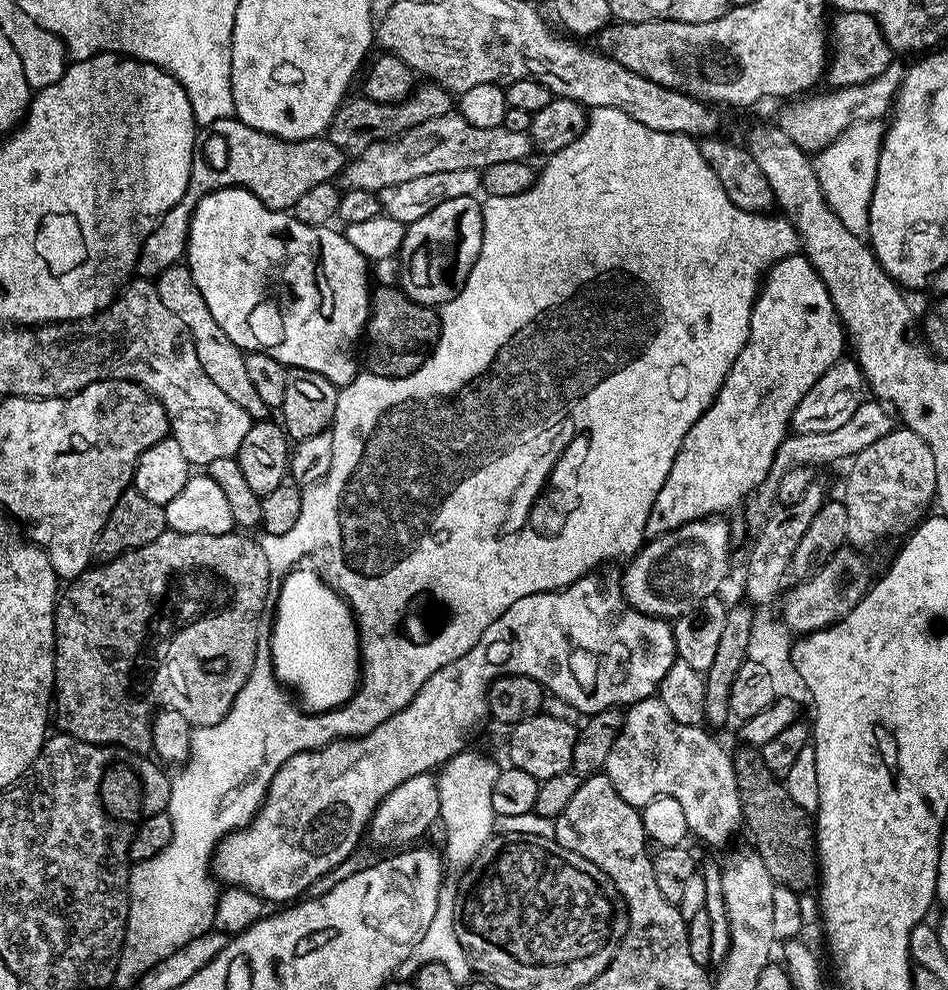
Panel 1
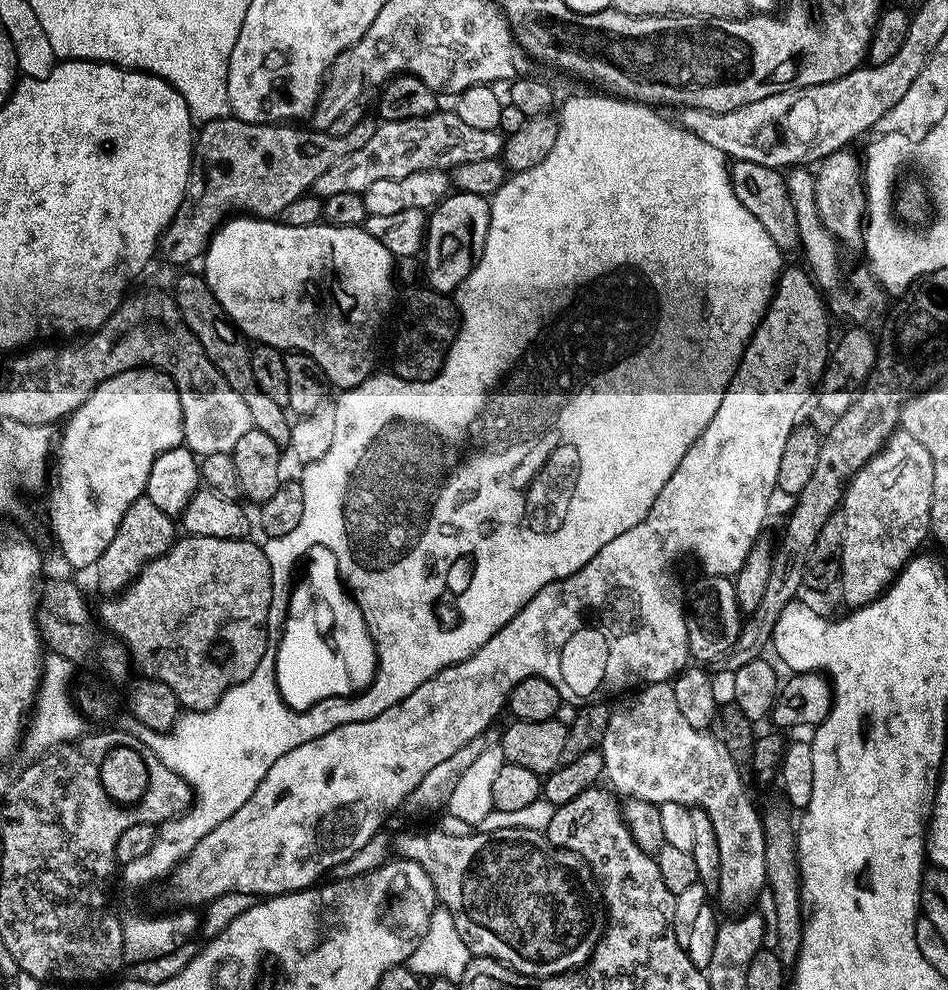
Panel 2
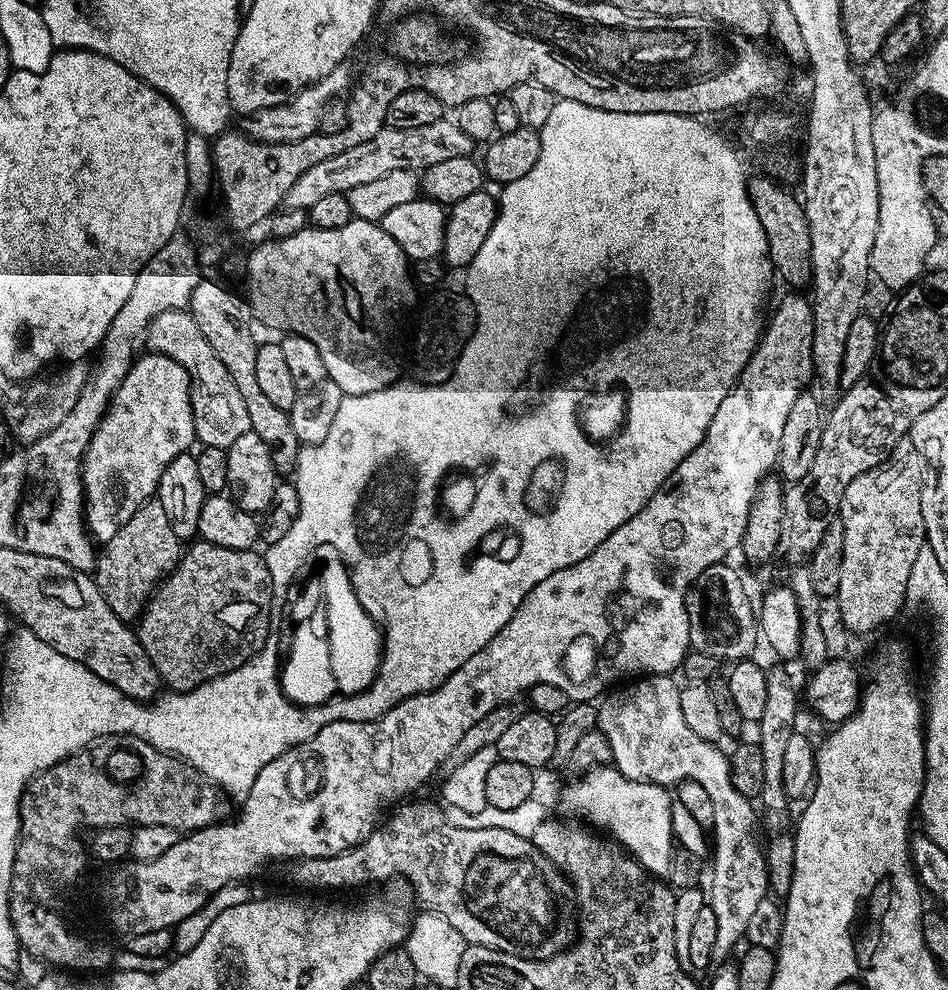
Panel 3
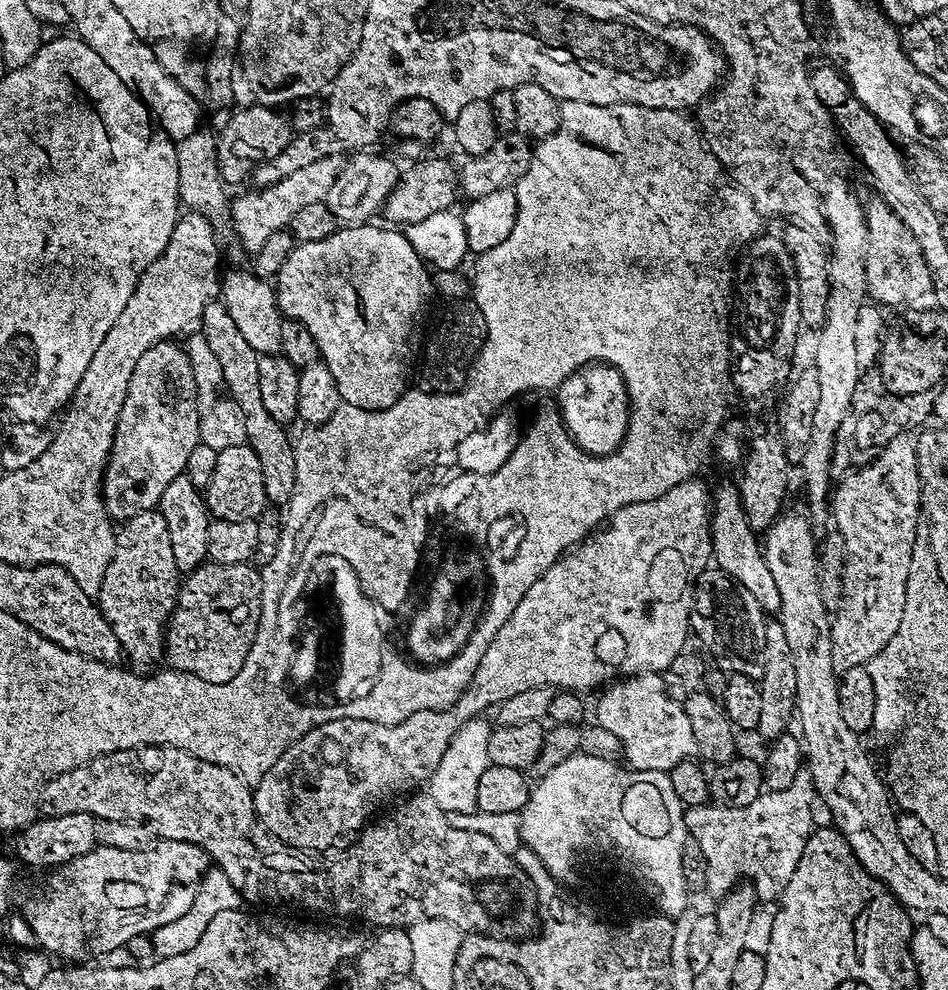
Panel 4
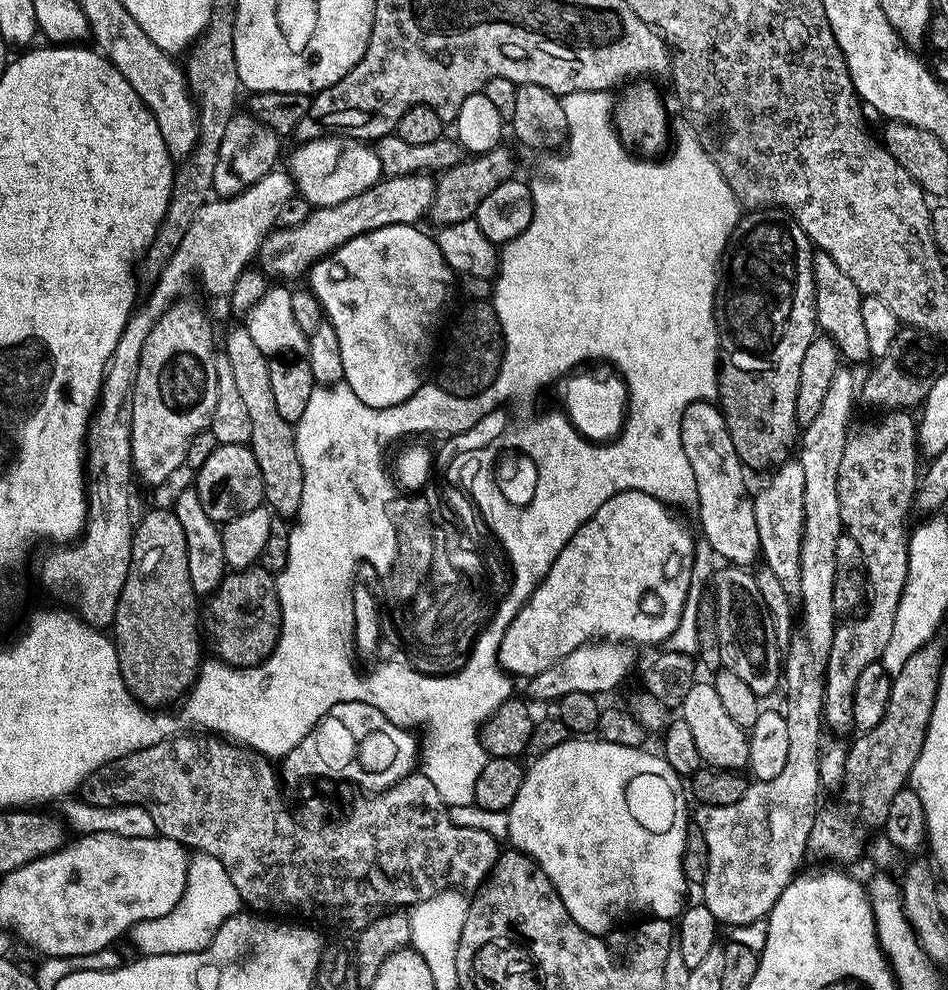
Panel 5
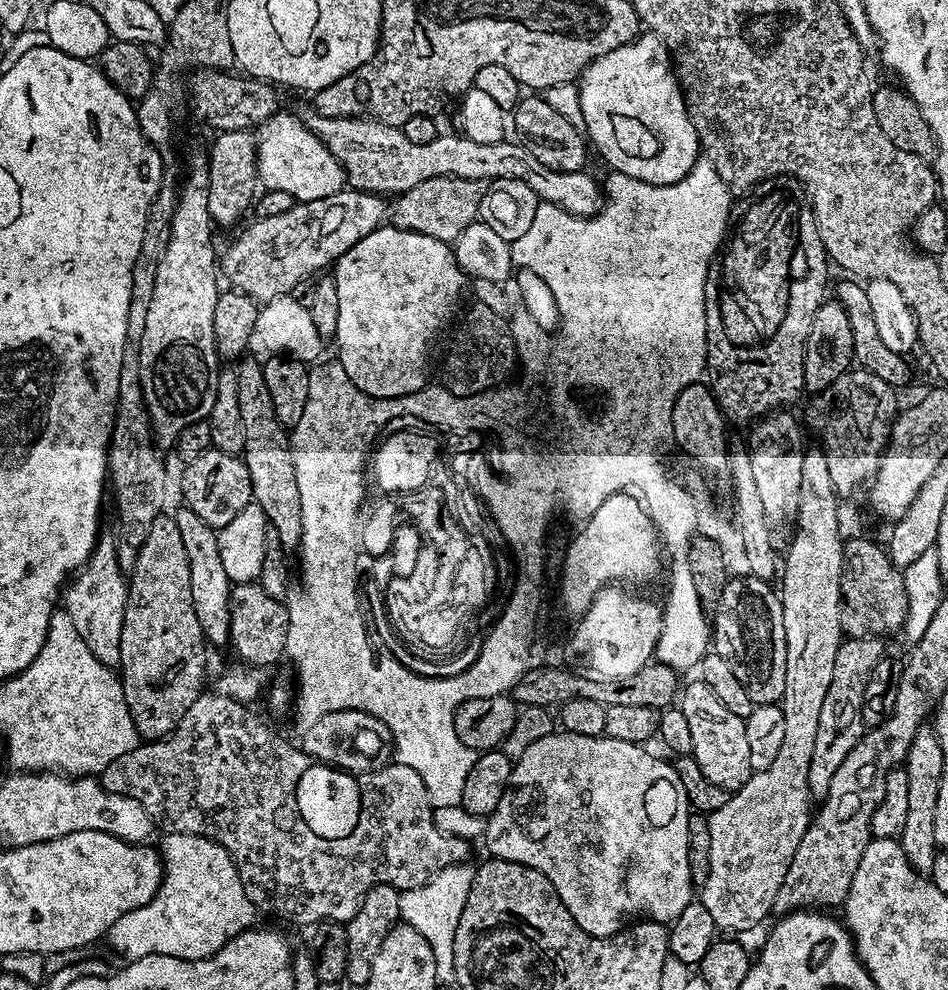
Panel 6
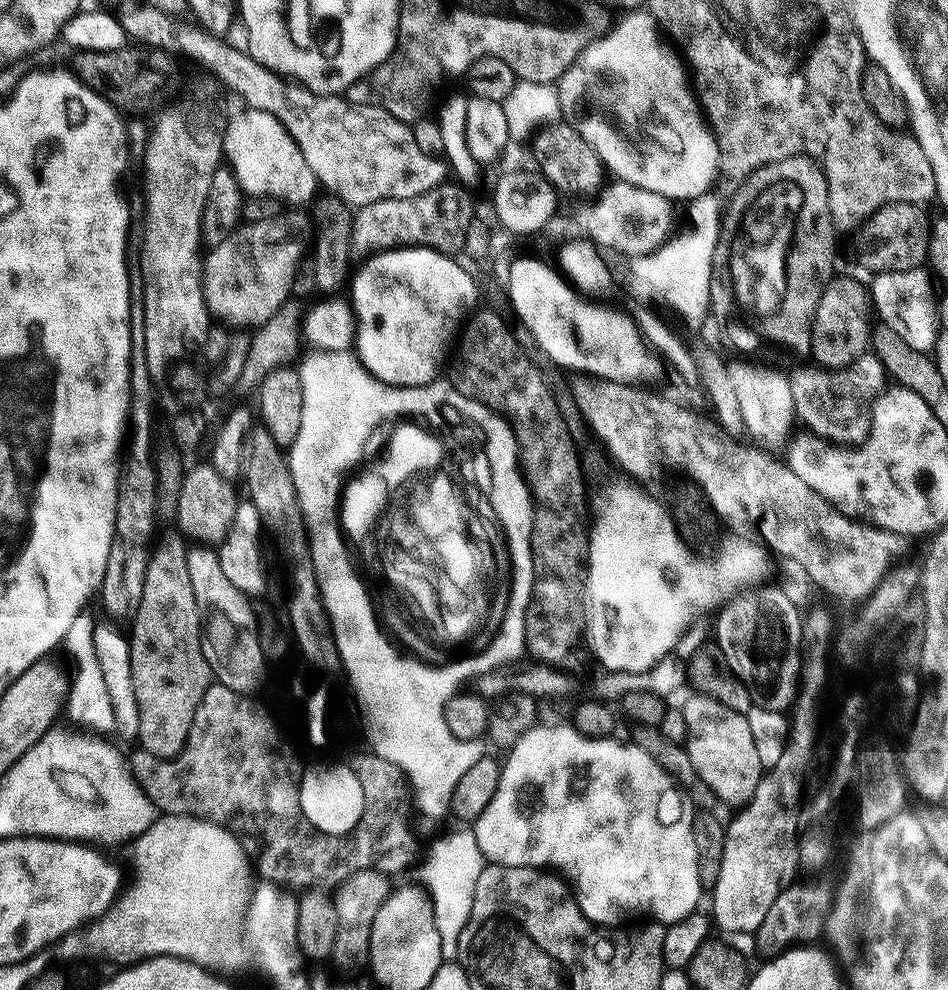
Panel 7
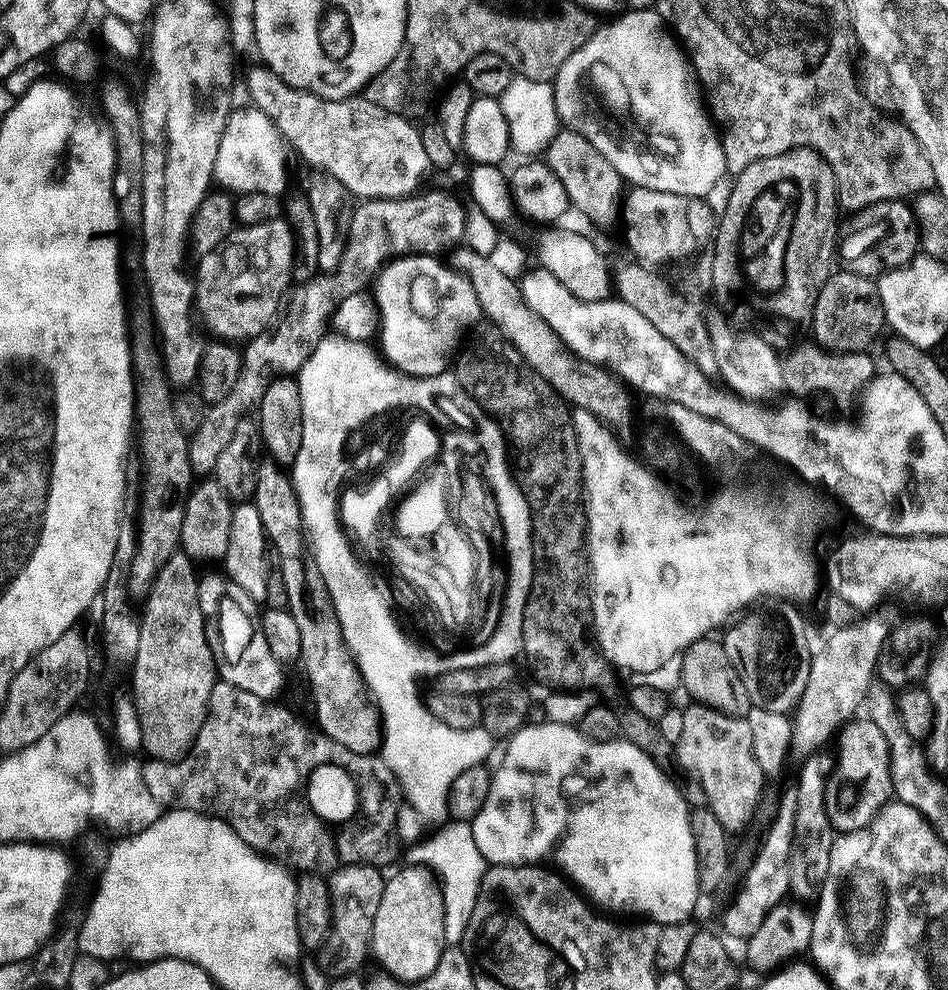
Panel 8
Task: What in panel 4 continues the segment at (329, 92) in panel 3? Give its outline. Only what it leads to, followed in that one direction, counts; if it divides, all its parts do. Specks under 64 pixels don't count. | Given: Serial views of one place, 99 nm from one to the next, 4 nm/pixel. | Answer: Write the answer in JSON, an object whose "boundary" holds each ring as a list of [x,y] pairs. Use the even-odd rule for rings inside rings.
{"boundary":[[[266,104],[240,106],[229,115],[228,121],[219,129],[216,141],[218,162],[222,178],[229,185],[236,184],[247,176],[249,179],[257,164],[263,164],[282,150],[286,150],[294,135],[294,124],[285,113],[284,117],[280,112],[283,111]]]}

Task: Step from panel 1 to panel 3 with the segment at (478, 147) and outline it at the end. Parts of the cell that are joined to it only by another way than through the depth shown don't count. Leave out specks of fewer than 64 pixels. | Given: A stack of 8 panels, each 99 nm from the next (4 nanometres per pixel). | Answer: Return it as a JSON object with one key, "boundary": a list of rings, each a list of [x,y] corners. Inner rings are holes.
{"boundary":[[[445,118],[430,126],[418,126],[414,130],[402,130],[385,126],[374,138],[362,142],[358,146],[350,146],[342,154],[334,154],[334,158],[326,158],[326,162],[318,162],[318,166],[310,166],[294,186],[284,195],[284,204],[289,208],[307,210],[323,197],[339,192],[348,193],[354,186],[362,186],[362,182],[378,182],[390,170],[423,170],[435,166],[445,158],[472,156],[474,141],[456,125],[455,119]]]}

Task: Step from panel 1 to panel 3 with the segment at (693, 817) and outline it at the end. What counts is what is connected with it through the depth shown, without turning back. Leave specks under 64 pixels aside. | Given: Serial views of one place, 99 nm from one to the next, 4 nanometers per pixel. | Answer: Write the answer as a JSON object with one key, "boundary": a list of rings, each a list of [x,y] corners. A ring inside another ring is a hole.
{"boundary":[[[671,675],[645,676],[609,691],[598,704],[598,730],[606,742],[610,742],[612,764],[626,778],[665,786],[693,780],[710,794],[714,806],[712,828],[716,832],[712,896],[710,892],[714,922],[718,922],[714,957],[724,962],[731,957],[728,955],[732,947],[747,934],[764,895],[769,895],[765,849],[752,833],[758,828],[758,812],[755,807],[752,809],[753,801],[734,790],[729,757],[725,753],[723,756],[713,741],[698,738],[698,734],[686,726],[686,718],[682,718],[681,685],[672,679]]]}

